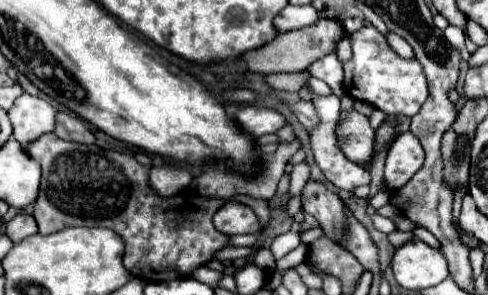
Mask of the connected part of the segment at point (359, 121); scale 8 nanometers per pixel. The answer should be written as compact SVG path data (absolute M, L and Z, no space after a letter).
M352 110L350 114L340 112L340 120L336 126L336 134L348 140L340 140L338 144L346 150L348 158L358 162L364 168L372 168L374 162L374 130L368 124L368 118L360 112Z

